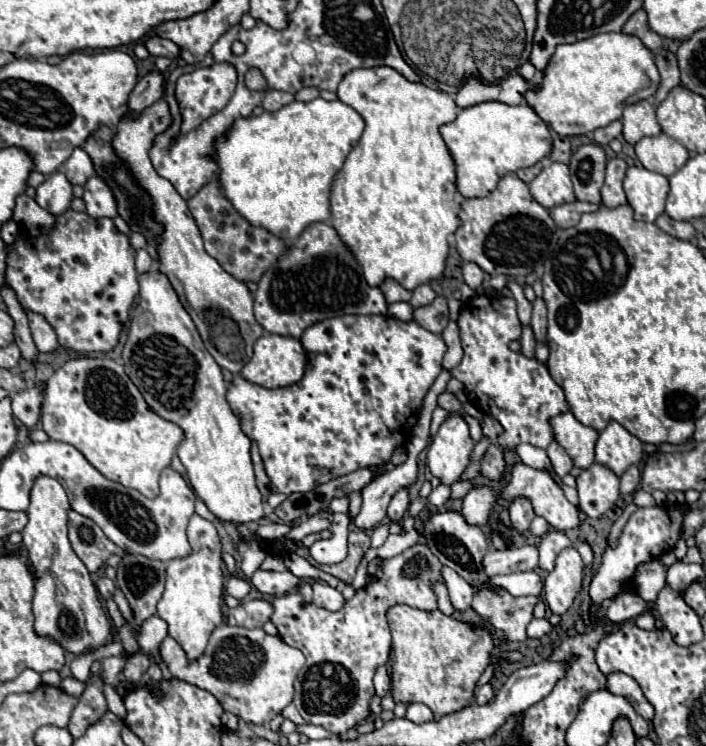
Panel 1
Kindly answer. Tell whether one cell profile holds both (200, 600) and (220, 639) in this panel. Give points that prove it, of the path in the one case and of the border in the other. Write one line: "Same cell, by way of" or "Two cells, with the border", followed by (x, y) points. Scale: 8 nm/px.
Two cells, with the border (168, 636), (173, 637), (183, 647), (189, 659), (195, 660), (205, 652), (211, 633), (225, 621)

